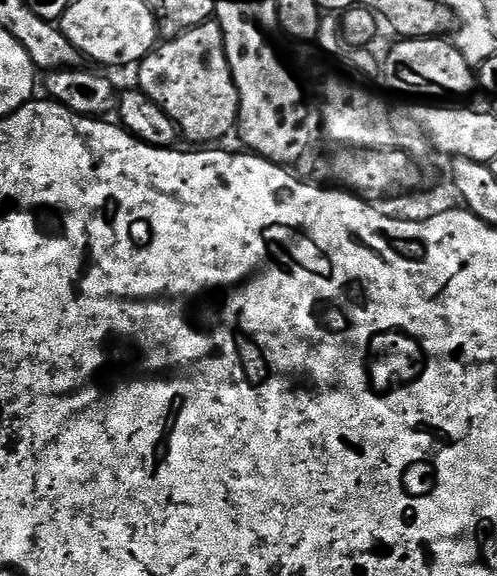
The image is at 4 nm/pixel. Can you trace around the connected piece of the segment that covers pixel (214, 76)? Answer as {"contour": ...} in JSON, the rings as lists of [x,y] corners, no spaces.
{"contour":[[[210,19],[191,31],[181,33],[177,37],[162,40],[136,66],[136,84],[141,92],[147,94],[177,125],[177,132],[182,138],[197,143],[217,143],[220,137],[238,128],[237,112],[239,111],[239,95],[231,75],[231,67],[227,63],[227,51],[223,43],[223,31],[216,20]]]}

